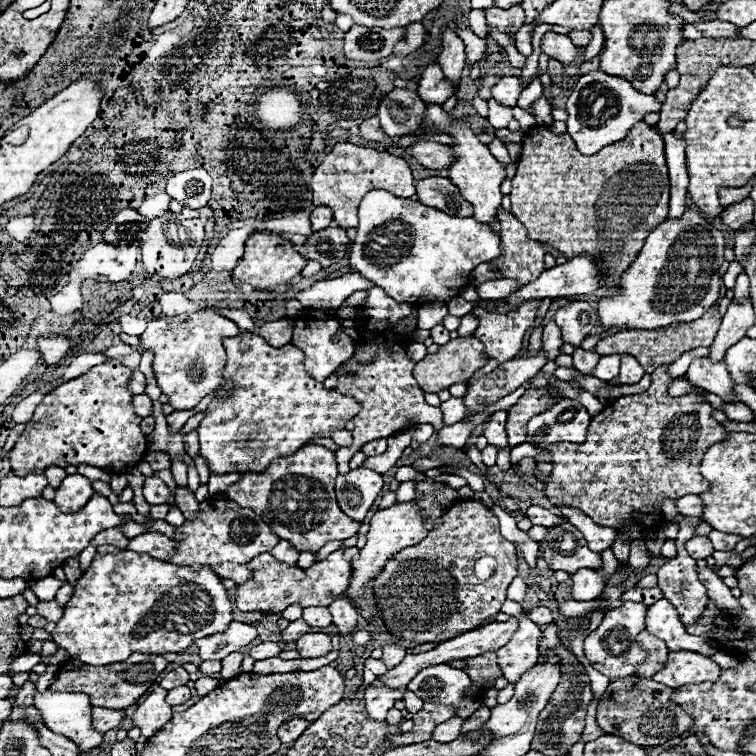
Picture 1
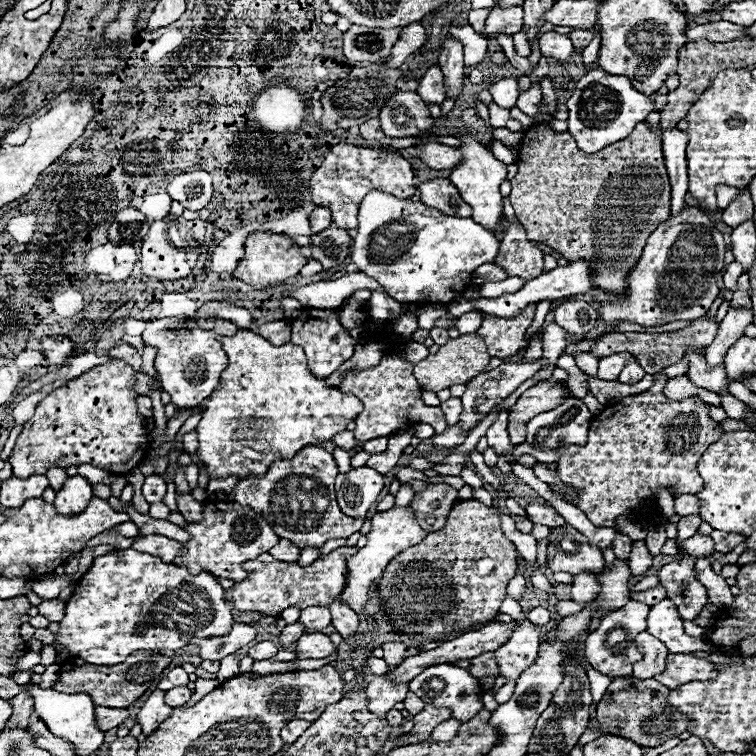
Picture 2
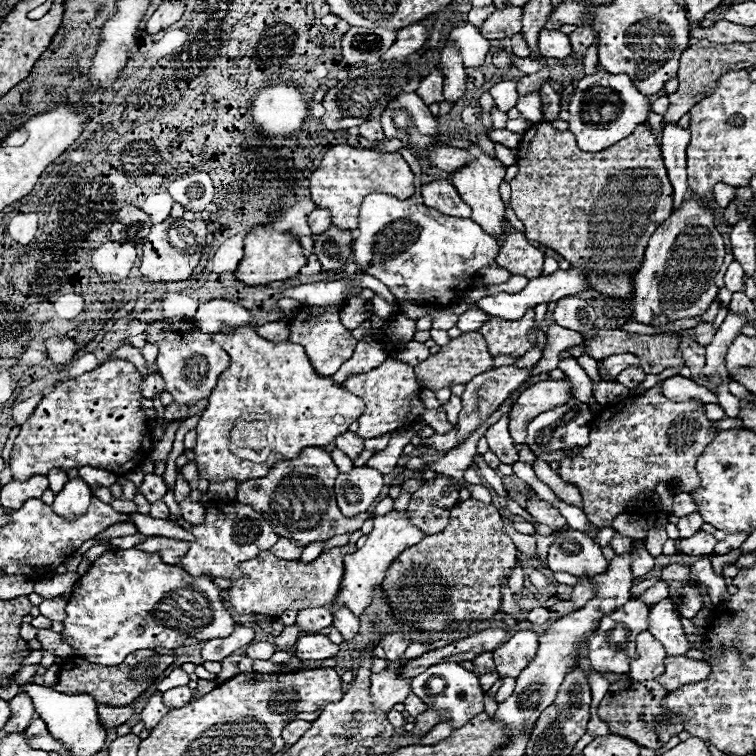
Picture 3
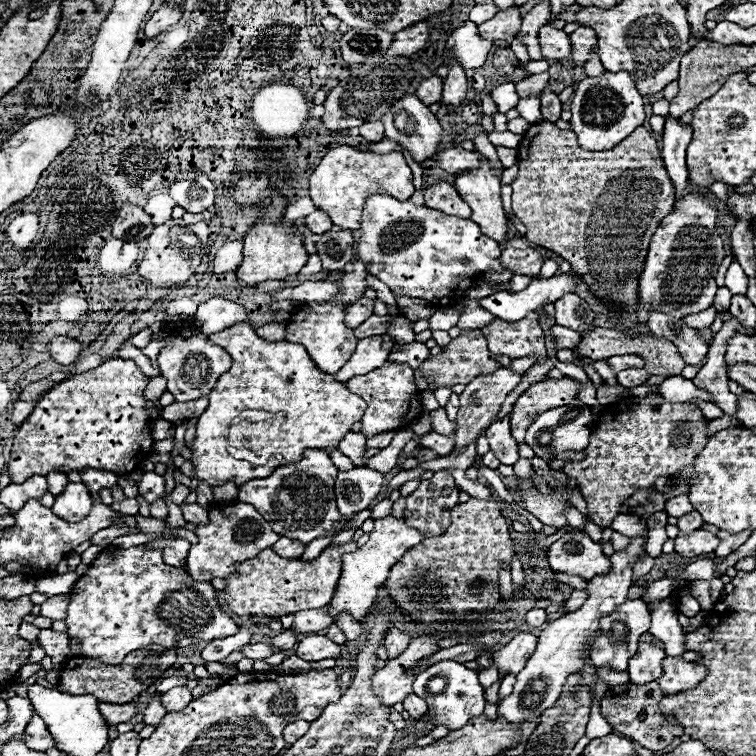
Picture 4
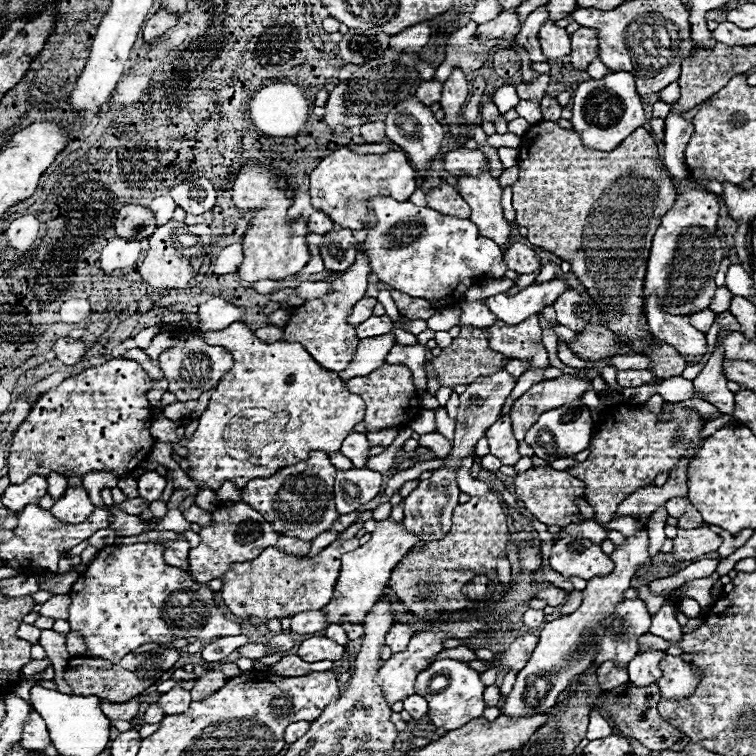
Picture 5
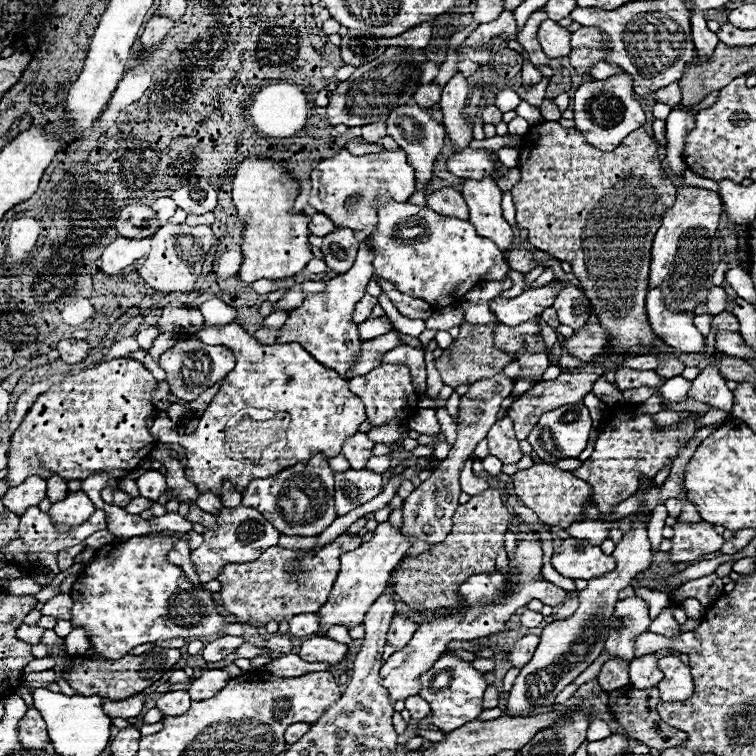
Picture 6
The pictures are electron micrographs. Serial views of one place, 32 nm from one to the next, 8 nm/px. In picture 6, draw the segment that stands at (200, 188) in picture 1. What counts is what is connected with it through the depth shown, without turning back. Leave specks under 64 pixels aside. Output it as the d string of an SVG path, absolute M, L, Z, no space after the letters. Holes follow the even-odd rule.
M204 178L170 192L170 198L188 214L206 214L216 208L216 190Z

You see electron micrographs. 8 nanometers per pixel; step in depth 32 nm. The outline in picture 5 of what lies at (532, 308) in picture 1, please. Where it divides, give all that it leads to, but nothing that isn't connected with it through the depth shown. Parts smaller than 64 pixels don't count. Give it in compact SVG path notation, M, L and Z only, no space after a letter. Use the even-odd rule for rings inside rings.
M538 314L528 316L520 324L506 324L502 320L496 320L492 326L486 328L490 332L490 348L500 354L510 354L510 358L520 358L520 360L530 360L530 366L546 366L548 364L548 354L542 346L542 330L538 326Z

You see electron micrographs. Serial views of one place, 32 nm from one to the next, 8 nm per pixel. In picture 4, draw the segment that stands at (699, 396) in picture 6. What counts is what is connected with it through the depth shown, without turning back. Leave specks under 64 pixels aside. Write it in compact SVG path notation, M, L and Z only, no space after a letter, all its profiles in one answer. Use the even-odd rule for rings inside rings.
M730 316L730 320L726 320L722 324L722 328L716 332L708 354L706 354L706 364L702 366L702 370L698 372L698 376L694 378L696 386L706 388L712 396L714 396L714 404L718 404L722 408L724 414L734 416L738 410L738 400L736 396L728 390L728 368L724 362L724 354L726 354L726 344L728 340L738 332L740 328L740 320L736 316Z

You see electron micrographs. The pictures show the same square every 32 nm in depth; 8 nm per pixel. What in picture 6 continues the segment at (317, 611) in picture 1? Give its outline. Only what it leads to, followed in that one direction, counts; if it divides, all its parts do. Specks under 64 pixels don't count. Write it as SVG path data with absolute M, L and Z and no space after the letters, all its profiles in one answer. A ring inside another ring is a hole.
M304 612L304 614L296 614L290 620L290 636L292 638L302 638L302 636L310 636L316 634L320 630L320 614L318 612Z

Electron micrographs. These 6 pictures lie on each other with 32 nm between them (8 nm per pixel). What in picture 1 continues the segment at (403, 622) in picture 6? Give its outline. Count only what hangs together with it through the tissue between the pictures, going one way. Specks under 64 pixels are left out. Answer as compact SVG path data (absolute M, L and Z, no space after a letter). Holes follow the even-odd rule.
M386 644L380 660L386 664L386 668L394 668L396 664L402 662L402 656L406 656L406 650L402 644Z

